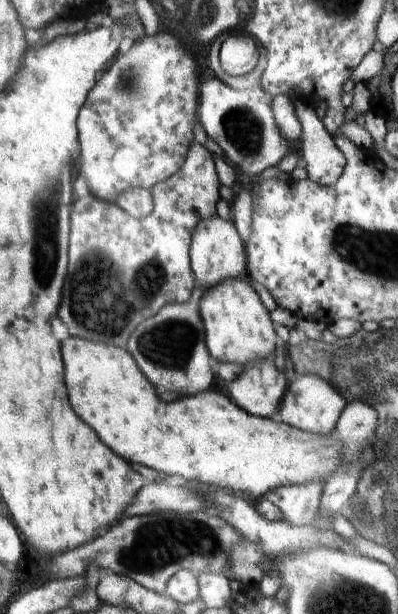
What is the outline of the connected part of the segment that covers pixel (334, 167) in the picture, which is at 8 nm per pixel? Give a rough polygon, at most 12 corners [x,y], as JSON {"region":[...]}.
{"region":[[293,100],[308,178],[333,186],[346,158],[315,108]]}

